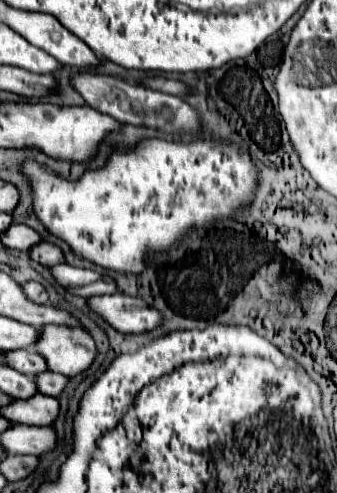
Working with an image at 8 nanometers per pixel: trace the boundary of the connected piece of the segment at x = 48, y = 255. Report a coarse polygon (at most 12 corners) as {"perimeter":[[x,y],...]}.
{"perimeter":[[51,243],[33,245],[29,257],[53,267],[63,263],[63,253]]}

